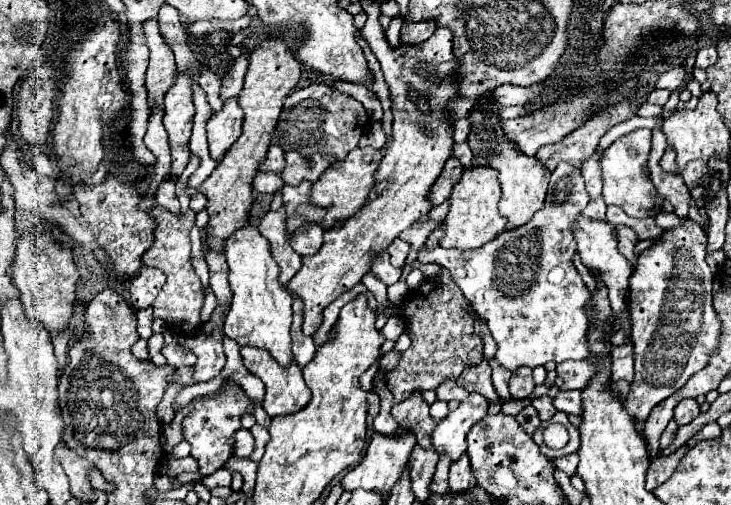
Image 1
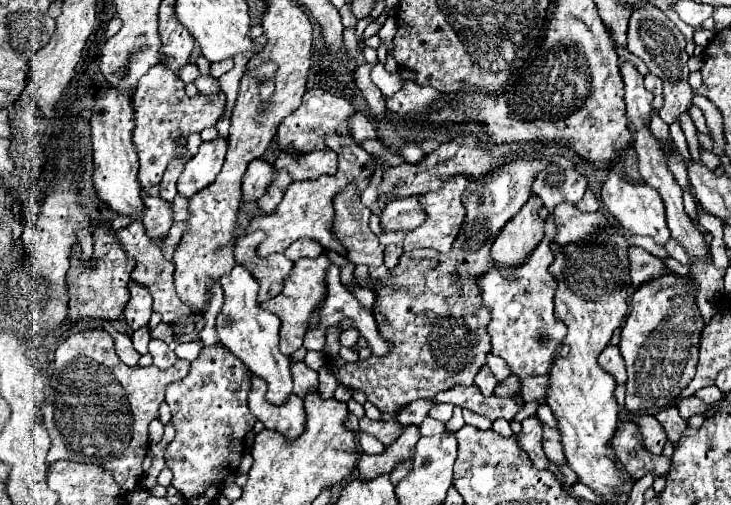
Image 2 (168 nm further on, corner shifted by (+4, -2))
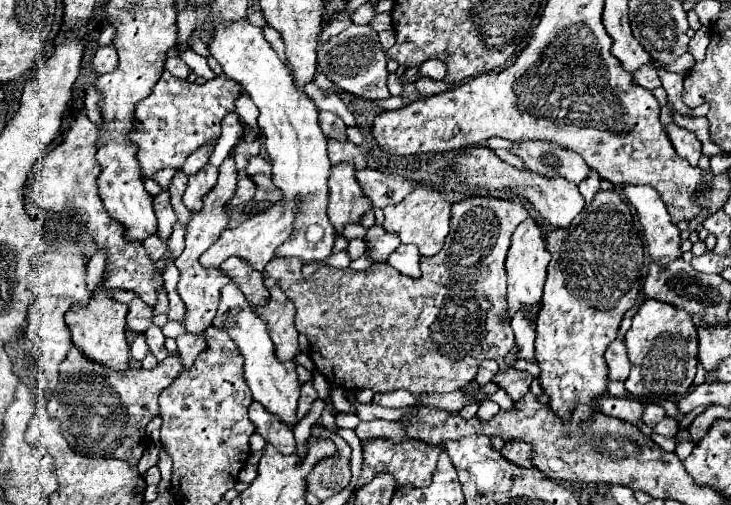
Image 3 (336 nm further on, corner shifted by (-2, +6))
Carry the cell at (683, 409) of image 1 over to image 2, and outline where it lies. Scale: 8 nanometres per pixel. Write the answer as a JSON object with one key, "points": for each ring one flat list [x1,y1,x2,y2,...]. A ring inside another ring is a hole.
{"points":[[669,407,669,409,661,409,661,411,655,411,653,417,661,423,661,427,665,429,665,435,667,435,667,441,675,443,675,439,679,439,679,435,683,433,683,429,687,427,687,421,679,417,679,411,677,407]]}

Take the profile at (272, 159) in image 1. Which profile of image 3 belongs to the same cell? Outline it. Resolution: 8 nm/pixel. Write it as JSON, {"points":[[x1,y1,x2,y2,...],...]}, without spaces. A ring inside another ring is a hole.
{"points":[[245,169,239,171,239,181,237,181,237,191,233,195,233,199,229,201,229,205,239,205,239,203,247,203,253,199,255,195,255,183,253,179,249,179,249,175,245,173]]}

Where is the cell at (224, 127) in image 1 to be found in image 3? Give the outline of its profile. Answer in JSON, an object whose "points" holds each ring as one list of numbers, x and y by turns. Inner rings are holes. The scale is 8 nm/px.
{"points":[[207,163,203,169,189,175,189,183,183,193,183,203,189,211,201,209,201,199,215,185,217,177,219,177,219,169,213,163]]}

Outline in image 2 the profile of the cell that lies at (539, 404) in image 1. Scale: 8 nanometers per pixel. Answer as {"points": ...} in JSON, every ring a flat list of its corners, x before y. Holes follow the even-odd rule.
{"points":[[527,417,521,421,523,429,515,435,519,447,523,451,527,451,531,463,537,467,537,469,545,469,549,459,545,457,543,449,541,449,541,421,535,419,535,417]]}

